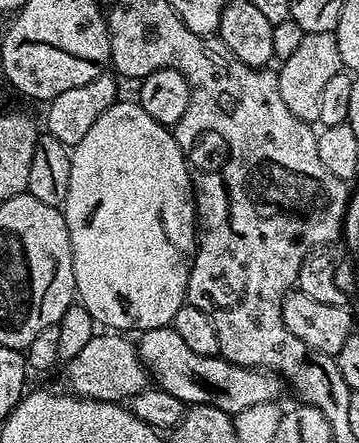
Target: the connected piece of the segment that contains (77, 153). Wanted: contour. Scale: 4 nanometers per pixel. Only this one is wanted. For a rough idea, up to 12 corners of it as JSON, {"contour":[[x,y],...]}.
{"contour":[[116,100],[71,149],[75,292],[168,328],[197,248],[174,132]]}

